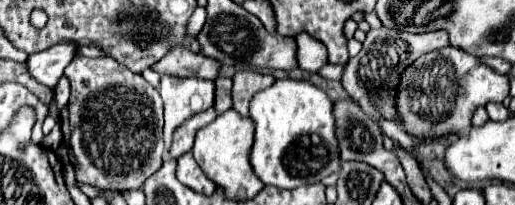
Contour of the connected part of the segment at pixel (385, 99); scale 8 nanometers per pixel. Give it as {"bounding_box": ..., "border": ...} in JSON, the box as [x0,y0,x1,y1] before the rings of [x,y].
{"bounding_box":[341,28,449,122],"border":[[[389,28],[369,30],[363,42],[363,50],[345,64],[345,70],[341,76],[343,90],[363,108],[363,112],[367,112],[367,116],[375,120],[387,118],[387,120],[399,122],[399,112],[395,110],[395,96],[397,96],[397,86],[399,86],[403,68],[413,64],[419,56],[445,48],[447,44],[449,44],[447,32],[409,34],[409,32],[399,32]]]}

